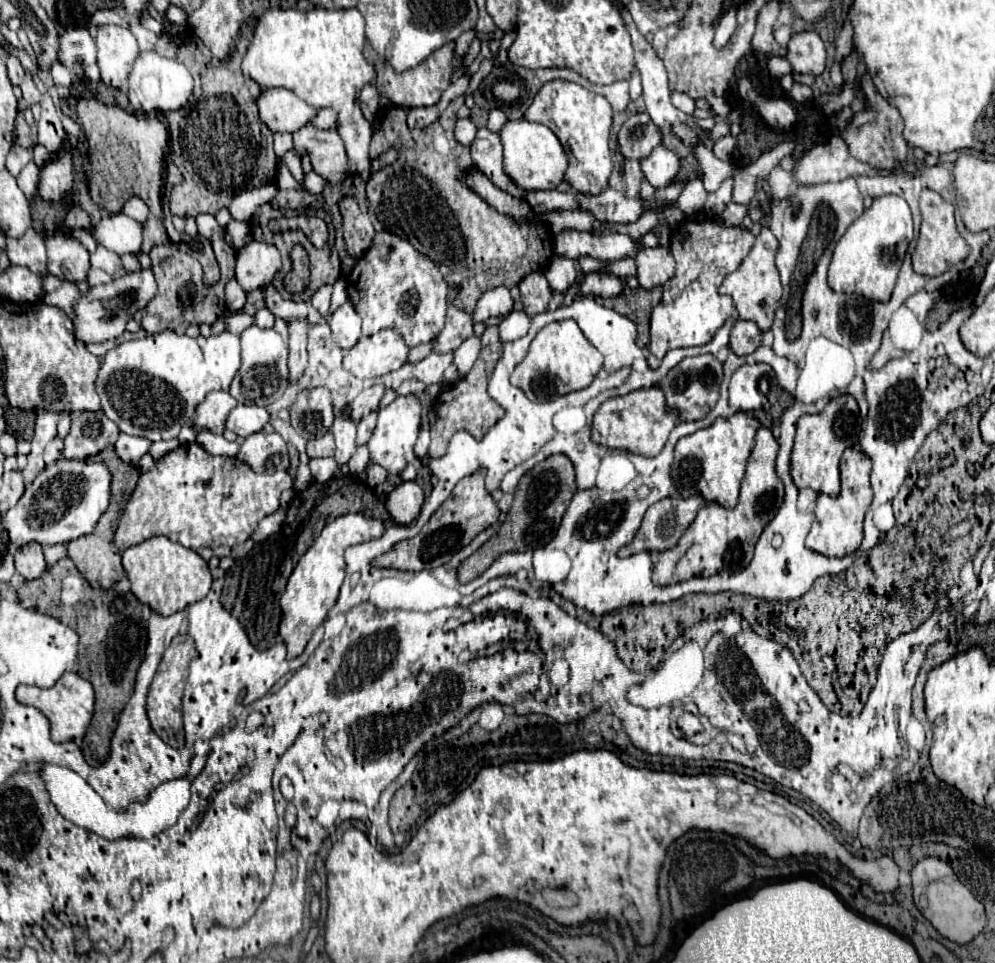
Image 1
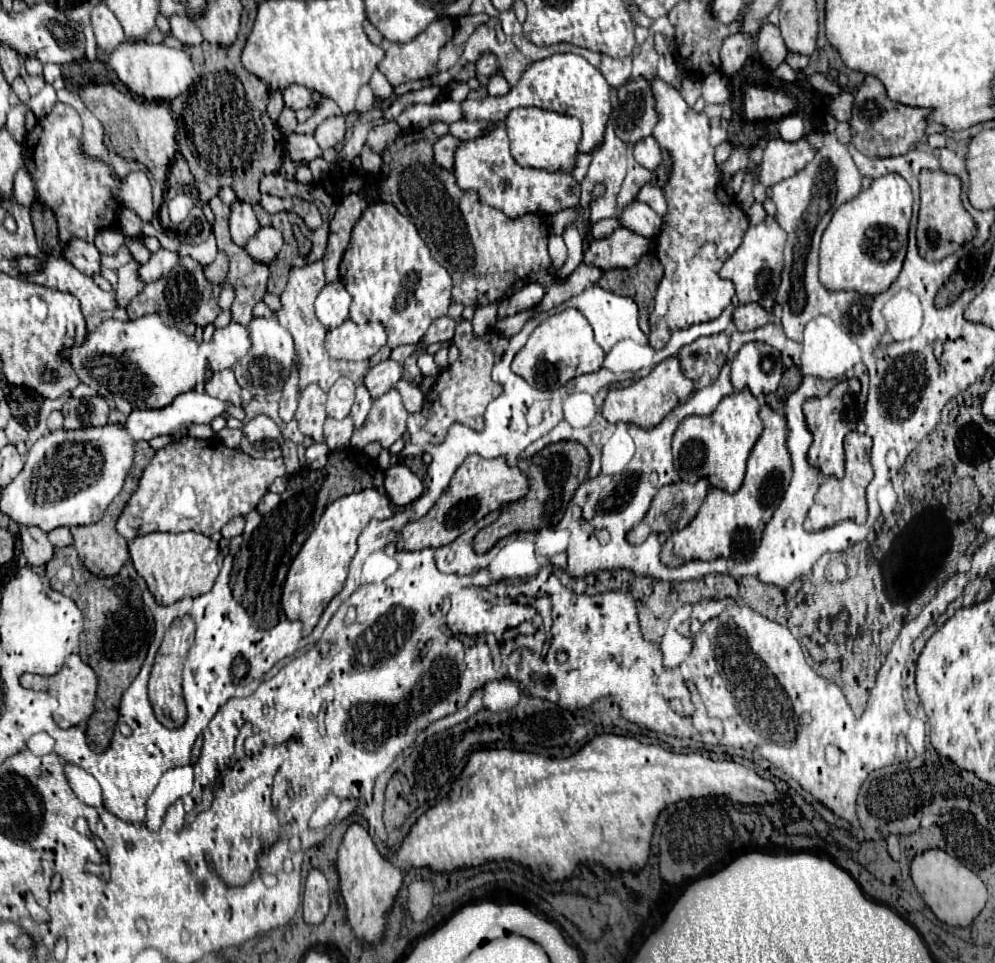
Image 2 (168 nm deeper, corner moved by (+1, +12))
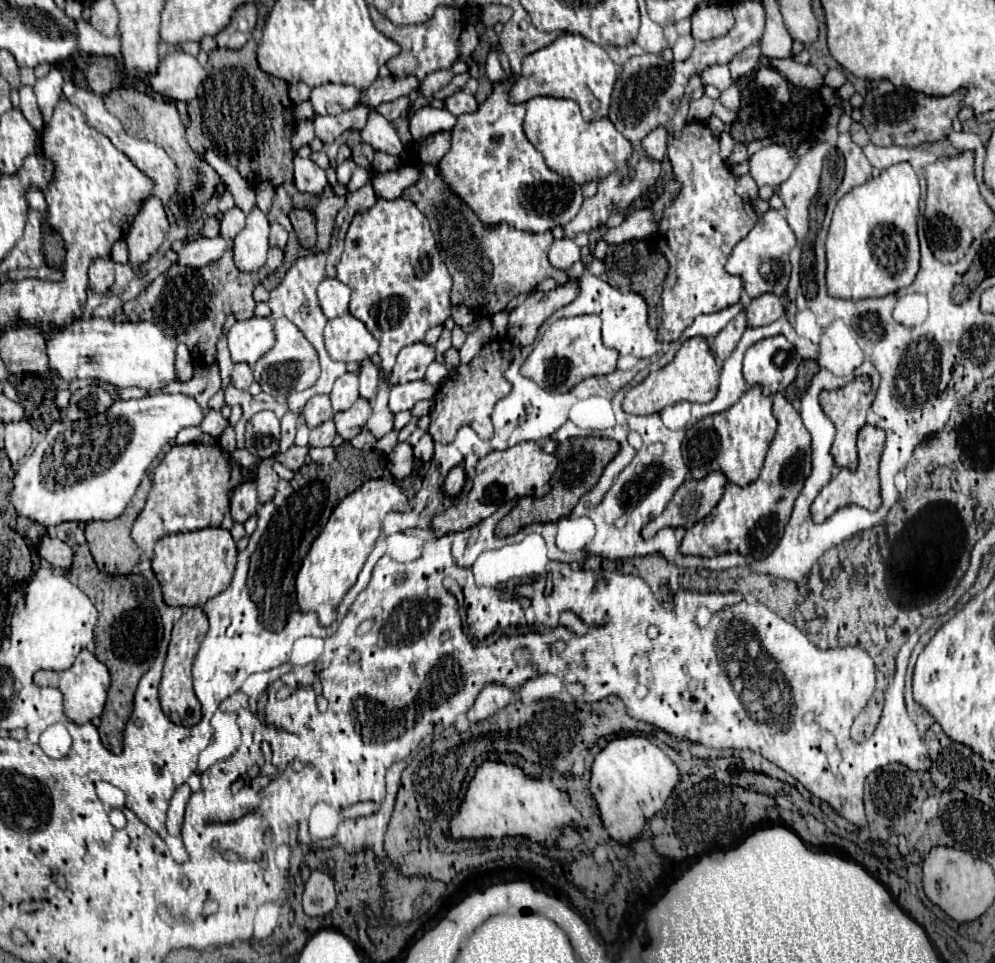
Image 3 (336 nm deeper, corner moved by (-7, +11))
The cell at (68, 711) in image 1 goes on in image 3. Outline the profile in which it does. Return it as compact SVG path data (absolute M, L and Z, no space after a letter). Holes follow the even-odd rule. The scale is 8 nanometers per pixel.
M82 650L76 658L76 662L64 670L64 672L52 672L52 670L40 670L34 674L34 682L40 686L56 686L64 694L64 708L66 716L74 720L76 724L84 724L94 720L96 716L102 714L106 694L110 688L110 674L108 668L88 650Z

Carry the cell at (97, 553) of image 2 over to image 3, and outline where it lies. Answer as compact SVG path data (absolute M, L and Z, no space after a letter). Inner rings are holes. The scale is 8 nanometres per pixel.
M154 466L148 470L148 476L144 476L140 488L136 490L132 502L128 504L128 508L124 510L124 514L120 514L116 520L110 520L110 522L104 522L104 520L92 520L86 524L86 542L90 546L90 552L98 564L98 568L106 574L130 574L134 570L134 566L138 564L140 560L140 548L136 546L136 542L132 540L130 536L130 528L134 524L134 520L138 518L138 514L142 512L144 504L146 504L146 498L148 498L148 492L152 488L152 470Z

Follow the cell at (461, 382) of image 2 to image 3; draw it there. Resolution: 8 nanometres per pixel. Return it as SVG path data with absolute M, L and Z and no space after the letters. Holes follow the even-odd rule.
M490 340L480 350L478 356L474 356L468 364L460 364L456 372L440 386L438 394L434 396L434 410L430 412L432 416L430 434L434 442L442 442L442 444L452 442L460 426L470 426L484 440L492 438L494 430L492 430L490 414L496 402L512 390L512 384L504 378L504 370L508 362L502 352L504 352L504 344L498 340Z

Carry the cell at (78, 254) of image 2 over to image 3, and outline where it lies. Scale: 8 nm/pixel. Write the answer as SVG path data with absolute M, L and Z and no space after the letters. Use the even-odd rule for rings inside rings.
M98 258L90 266L90 288L98 294L110 292L114 286L114 262L110 258Z

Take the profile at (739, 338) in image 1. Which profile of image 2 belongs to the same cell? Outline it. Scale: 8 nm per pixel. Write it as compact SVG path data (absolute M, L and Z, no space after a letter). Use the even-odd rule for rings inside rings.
M756 303L738 305L734 309L734 325L738 331L754 331L758 327L768 325L768 319L770 319L770 313Z

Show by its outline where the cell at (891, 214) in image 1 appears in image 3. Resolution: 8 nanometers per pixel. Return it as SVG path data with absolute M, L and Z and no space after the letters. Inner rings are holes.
M892 164L892 168L882 170L876 178L870 178L868 182L852 188L838 200L826 238L826 286L832 298L860 300L872 296L888 296L914 282L920 262L920 248L916 236L918 200L918 176L910 164Z

